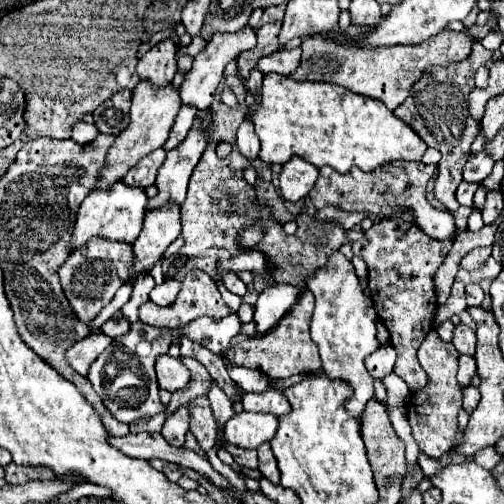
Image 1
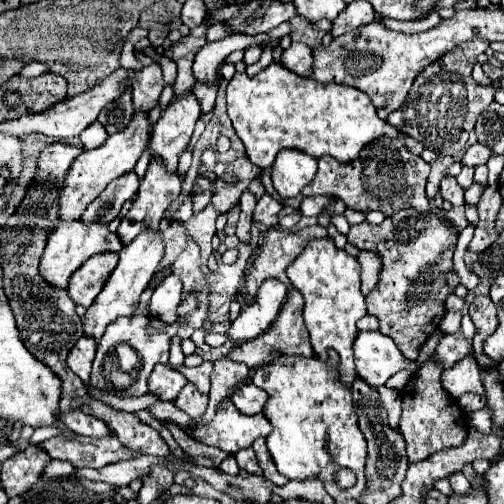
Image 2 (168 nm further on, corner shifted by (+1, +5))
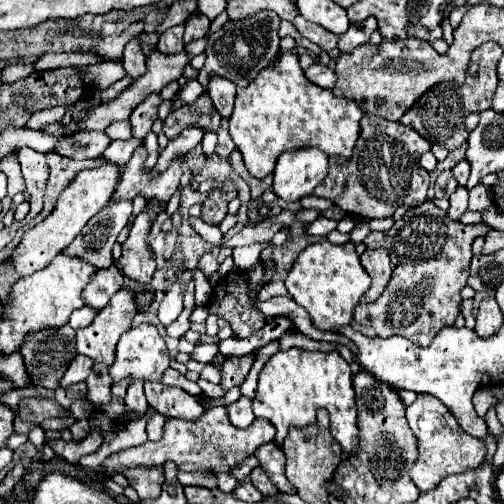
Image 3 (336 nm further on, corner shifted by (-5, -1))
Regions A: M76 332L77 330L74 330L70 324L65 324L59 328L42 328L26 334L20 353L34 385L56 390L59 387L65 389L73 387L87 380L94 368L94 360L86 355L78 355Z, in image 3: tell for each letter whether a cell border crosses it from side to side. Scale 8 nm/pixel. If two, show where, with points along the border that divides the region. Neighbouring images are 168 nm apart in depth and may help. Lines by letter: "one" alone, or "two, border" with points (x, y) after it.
A: two, border (77, 354), (67, 365), (61, 377), (60, 386)

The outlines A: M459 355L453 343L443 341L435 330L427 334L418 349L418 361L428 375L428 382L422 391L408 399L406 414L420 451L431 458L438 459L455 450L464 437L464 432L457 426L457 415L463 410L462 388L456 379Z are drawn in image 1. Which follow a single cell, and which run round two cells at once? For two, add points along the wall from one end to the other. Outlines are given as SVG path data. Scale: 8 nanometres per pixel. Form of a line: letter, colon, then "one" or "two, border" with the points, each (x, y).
A: one

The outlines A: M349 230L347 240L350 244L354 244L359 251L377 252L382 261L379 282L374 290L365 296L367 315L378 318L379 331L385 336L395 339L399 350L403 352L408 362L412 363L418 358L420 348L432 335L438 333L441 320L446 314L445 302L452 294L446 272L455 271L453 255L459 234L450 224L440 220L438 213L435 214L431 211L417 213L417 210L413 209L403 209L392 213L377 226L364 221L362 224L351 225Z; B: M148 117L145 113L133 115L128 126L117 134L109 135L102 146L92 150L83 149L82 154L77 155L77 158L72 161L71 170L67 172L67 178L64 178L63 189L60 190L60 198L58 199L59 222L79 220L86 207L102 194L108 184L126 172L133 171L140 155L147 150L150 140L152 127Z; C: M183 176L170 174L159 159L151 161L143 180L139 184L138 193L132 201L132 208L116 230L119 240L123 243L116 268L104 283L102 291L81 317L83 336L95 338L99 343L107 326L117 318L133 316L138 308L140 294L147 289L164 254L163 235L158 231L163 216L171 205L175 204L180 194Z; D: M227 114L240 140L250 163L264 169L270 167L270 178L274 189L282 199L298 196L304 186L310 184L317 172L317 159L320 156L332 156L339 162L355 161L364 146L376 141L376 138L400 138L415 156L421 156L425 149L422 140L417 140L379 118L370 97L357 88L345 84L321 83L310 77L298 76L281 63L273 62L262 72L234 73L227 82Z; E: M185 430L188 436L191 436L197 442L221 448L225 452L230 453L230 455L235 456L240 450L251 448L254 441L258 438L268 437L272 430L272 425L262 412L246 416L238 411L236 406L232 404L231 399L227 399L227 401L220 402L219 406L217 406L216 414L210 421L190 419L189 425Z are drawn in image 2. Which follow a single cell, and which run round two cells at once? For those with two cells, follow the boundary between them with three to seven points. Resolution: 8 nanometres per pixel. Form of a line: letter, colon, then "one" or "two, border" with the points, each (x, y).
A: one
B: one
C: two, border (157, 230), (144, 229), (123, 247)
D: two, border (316, 159), (299, 149), (284, 147), (276, 154), (270, 167)
E: one

